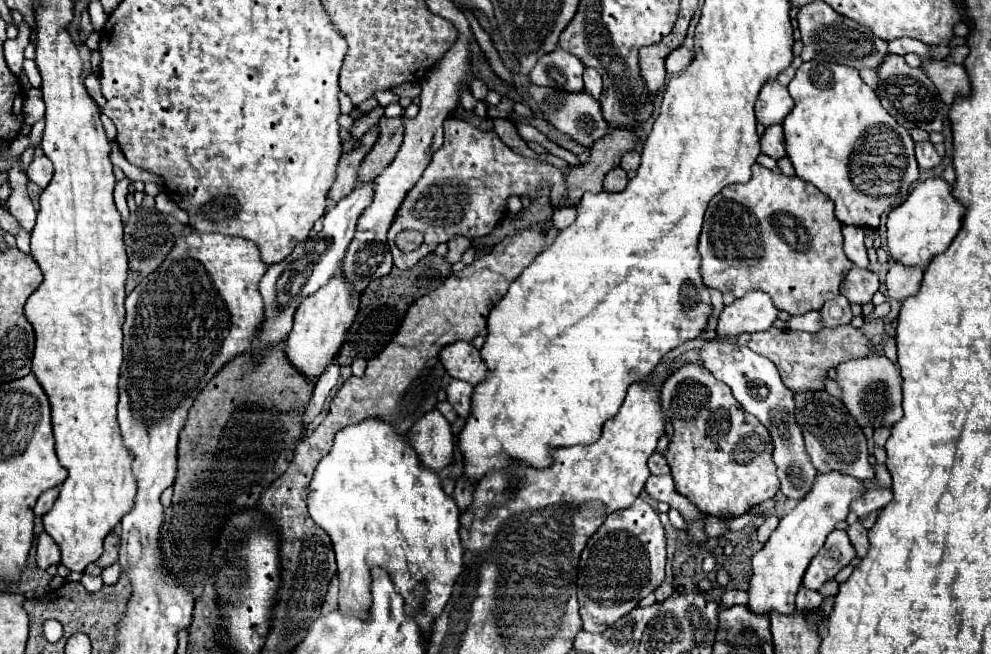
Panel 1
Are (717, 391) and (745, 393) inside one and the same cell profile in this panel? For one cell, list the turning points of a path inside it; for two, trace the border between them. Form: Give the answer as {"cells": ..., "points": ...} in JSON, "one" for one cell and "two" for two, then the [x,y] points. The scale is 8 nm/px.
{"cells":"two","points":[[700,363],[718,381],[726,383],[732,390],[736,401],[750,415],[757,417],[758,421],[761,421],[764,427],[766,427]]}

